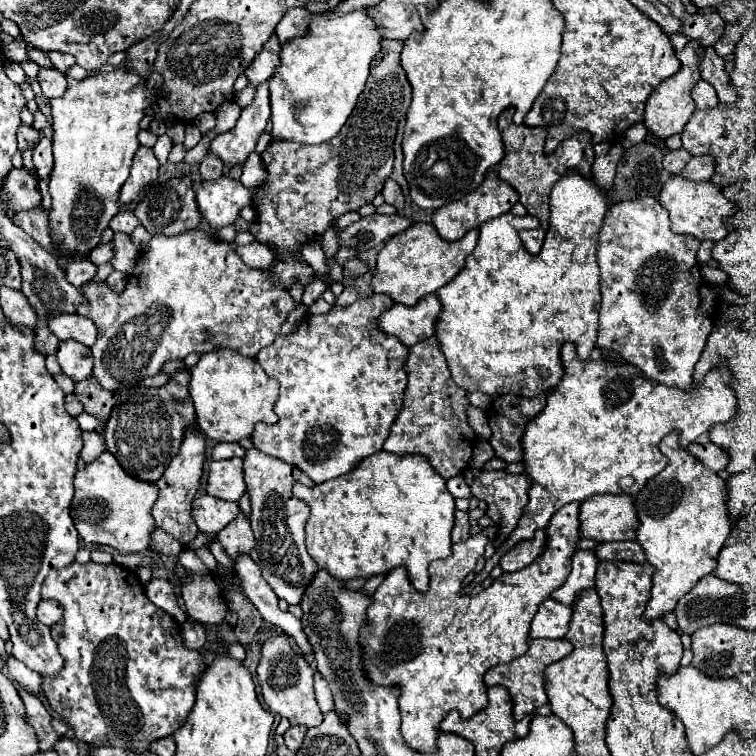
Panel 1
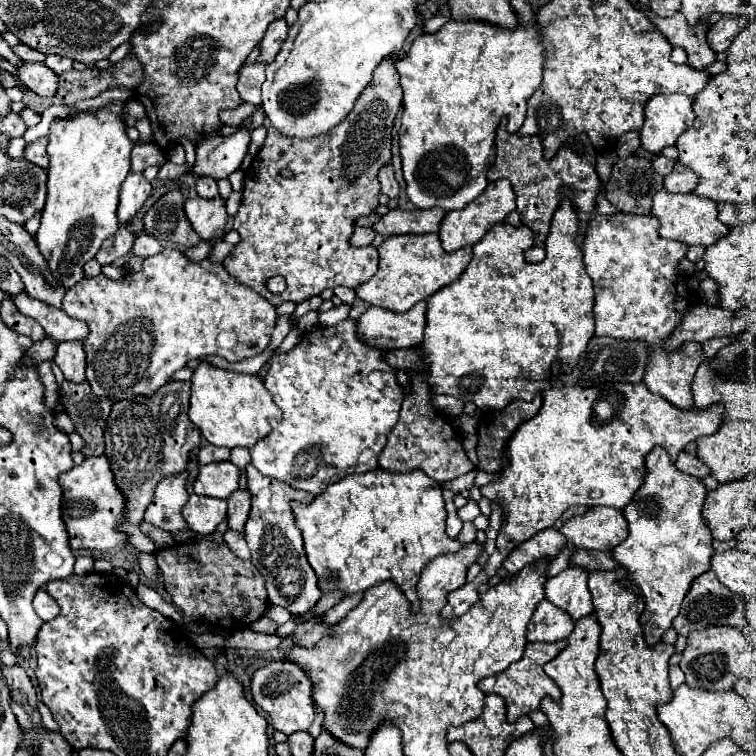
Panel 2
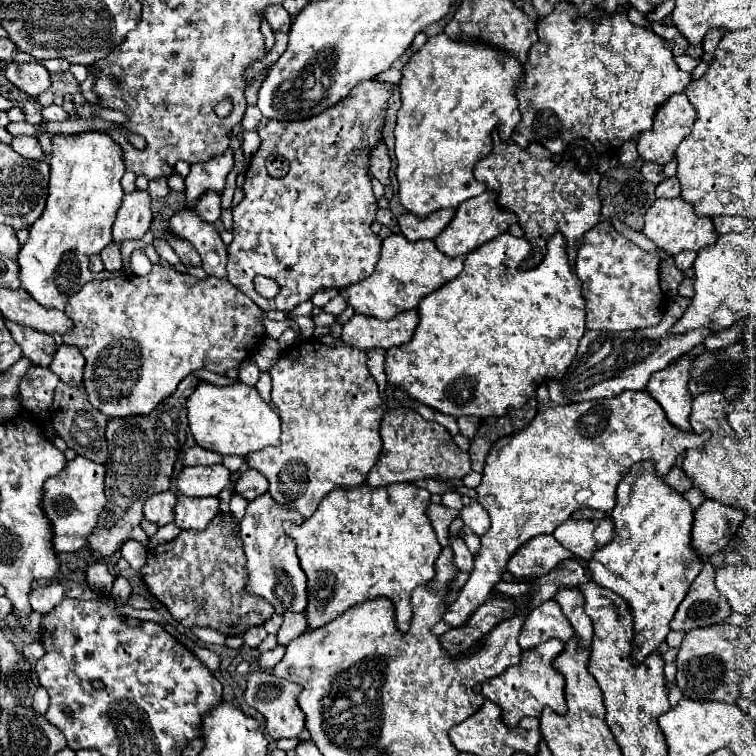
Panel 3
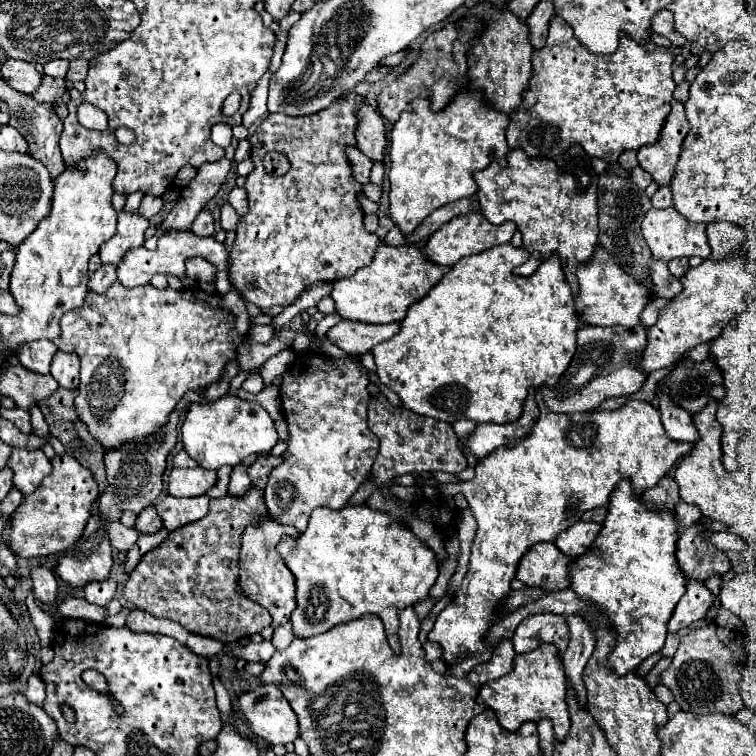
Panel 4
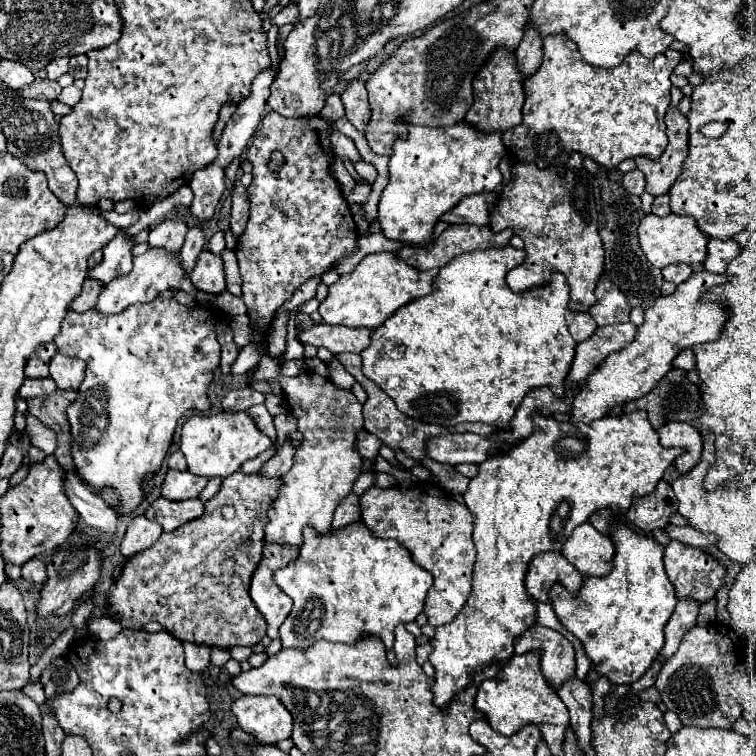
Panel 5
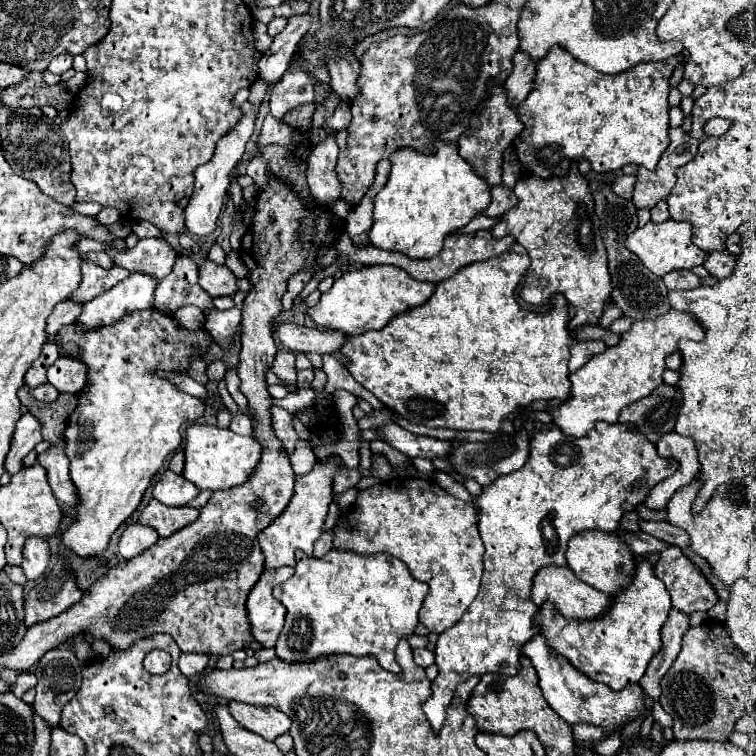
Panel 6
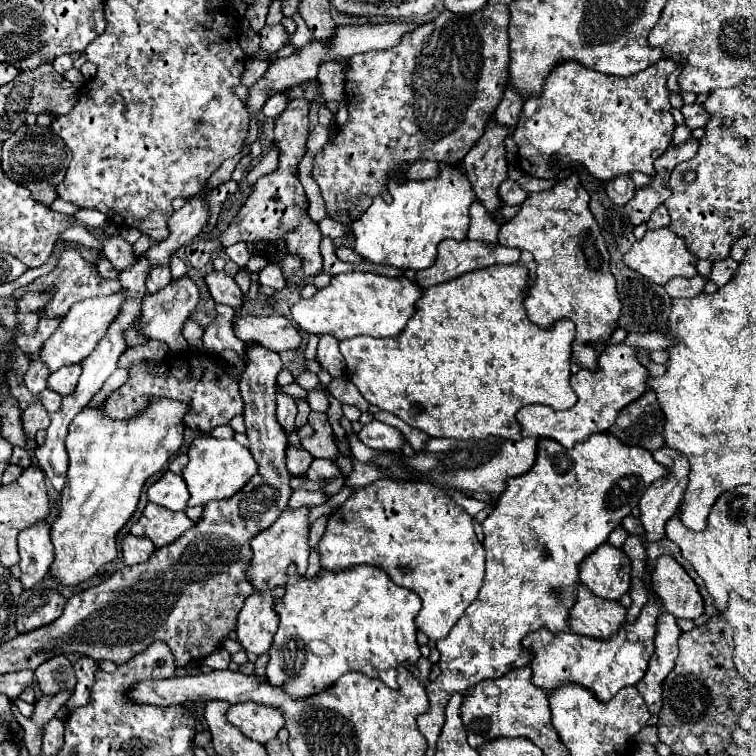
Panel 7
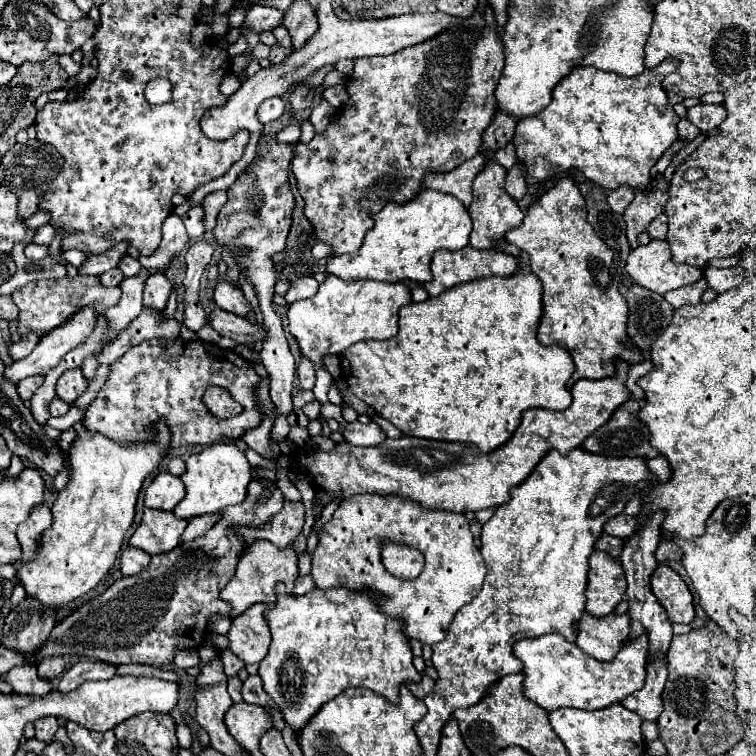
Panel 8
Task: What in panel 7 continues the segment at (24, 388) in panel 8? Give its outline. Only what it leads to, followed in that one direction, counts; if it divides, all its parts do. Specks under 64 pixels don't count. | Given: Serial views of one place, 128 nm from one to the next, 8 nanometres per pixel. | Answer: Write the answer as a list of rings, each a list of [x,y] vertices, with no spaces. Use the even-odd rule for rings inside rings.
[[[30,360],[30,368],[24,374],[24,384],[32,394],[38,394],[42,390],[48,388],[48,368],[44,368],[44,364],[40,364],[40,360]]]

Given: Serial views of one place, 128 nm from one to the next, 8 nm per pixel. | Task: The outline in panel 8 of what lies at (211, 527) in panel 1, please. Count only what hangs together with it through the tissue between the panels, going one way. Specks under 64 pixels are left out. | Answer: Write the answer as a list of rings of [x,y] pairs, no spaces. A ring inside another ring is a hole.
[[[144,508],[142,524],[130,538],[130,546],[140,548],[148,554],[164,554],[180,544],[180,534],[188,522],[176,518],[172,512],[160,512]]]

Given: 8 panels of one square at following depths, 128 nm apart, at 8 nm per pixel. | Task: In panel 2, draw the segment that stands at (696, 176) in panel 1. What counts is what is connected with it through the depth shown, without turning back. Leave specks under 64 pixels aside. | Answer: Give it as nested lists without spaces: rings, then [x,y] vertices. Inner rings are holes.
[[[676,162],[674,170],[664,178],[664,190],[668,190],[668,192],[686,194],[686,192],[692,192],[694,186],[696,186],[696,174],[688,172],[688,168],[684,168],[678,162]]]

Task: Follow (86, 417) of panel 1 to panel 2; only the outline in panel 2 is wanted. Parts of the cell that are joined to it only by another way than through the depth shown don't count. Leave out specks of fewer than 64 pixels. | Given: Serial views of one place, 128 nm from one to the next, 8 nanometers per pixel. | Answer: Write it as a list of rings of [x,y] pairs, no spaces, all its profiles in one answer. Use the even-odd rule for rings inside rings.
[[[60,412],[56,414],[55,425],[59,430],[68,435],[74,432],[74,424],[66,412]]]

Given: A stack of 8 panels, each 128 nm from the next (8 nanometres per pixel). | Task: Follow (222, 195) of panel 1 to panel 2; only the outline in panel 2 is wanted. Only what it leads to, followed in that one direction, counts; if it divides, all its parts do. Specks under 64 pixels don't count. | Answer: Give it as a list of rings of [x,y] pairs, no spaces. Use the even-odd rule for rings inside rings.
[[[198,196],[188,198],[184,202],[184,214],[200,240],[212,244],[208,260],[212,260],[214,264],[222,264],[222,260],[232,252],[232,244],[222,242],[222,232],[226,230],[228,220],[224,200],[220,196],[216,200],[200,200]]]

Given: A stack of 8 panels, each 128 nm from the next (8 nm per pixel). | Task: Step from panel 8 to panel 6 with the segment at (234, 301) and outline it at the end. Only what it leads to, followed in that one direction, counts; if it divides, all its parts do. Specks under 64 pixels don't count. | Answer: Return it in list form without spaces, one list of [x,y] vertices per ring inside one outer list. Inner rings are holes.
[[[210,260],[204,262],[200,268],[200,286],[212,296],[234,296],[238,292],[236,286],[236,276],[228,270],[228,266],[214,264]]]

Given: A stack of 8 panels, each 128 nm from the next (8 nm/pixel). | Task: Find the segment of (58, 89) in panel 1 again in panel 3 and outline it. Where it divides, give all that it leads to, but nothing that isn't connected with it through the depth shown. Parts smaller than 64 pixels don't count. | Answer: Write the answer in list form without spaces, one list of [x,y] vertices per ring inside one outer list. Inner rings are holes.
[[[10,62],[4,70],[4,76],[24,94],[36,98],[42,92],[48,90],[50,84],[50,74],[40,62]]]

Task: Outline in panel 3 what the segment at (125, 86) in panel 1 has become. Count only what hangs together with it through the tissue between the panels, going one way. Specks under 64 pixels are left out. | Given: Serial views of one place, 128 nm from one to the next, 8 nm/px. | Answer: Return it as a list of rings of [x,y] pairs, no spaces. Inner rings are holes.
[[[84,132],[80,136],[56,136],[56,148],[50,158],[50,194],[44,214],[32,224],[28,242],[18,252],[20,286],[44,308],[64,310],[68,298],[76,294],[88,280],[103,280],[120,277],[118,272],[90,272],[88,258],[100,254],[112,240],[112,224],[122,204],[120,178],[124,176],[124,160],[120,146],[102,132]]]

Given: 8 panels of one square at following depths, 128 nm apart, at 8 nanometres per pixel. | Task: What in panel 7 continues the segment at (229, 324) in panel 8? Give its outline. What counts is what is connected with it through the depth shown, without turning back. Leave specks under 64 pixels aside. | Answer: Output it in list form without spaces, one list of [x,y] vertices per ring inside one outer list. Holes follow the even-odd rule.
[[[240,316],[232,328],[242,342],[264,346],[272,352],[300,346],[298,330],[284,316]]]

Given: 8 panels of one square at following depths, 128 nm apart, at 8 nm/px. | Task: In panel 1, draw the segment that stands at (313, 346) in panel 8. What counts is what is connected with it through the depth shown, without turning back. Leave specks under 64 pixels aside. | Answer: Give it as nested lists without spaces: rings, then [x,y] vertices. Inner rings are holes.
[[[412,224],[412,228],[392,236],[378,252],[376,268],[372,270],[372,292],[388,294],[396,304],[414,306],[422,296],[434,294],[464,268],[464,260],[474,250],[476,240],[478,230],[468,232],[460,242],[446,242],[432,224]]]

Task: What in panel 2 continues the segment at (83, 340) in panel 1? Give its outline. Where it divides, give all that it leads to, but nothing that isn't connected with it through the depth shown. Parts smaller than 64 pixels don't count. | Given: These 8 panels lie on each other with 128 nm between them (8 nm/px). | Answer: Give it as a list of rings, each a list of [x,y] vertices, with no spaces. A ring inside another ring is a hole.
[[[26,292],[10,296],[10,300],[14,302],[20,314],[34,318],[44,328],[44,332],[56,342],[84,340],[84,336],[88,334],[88,326],[84,322],[72,320],[64,310],[58,310],[46,302],[34,300]]]

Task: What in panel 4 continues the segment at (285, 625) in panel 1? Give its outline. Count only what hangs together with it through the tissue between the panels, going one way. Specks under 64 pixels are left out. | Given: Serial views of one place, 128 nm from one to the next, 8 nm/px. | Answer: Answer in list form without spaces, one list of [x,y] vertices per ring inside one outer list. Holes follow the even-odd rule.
[[[236,466],[236,468],[232,468],[230,486],[228,486],[228,496],[242,496],[248,488],[250,488],[248,468],[246,468],[246,466]]]

